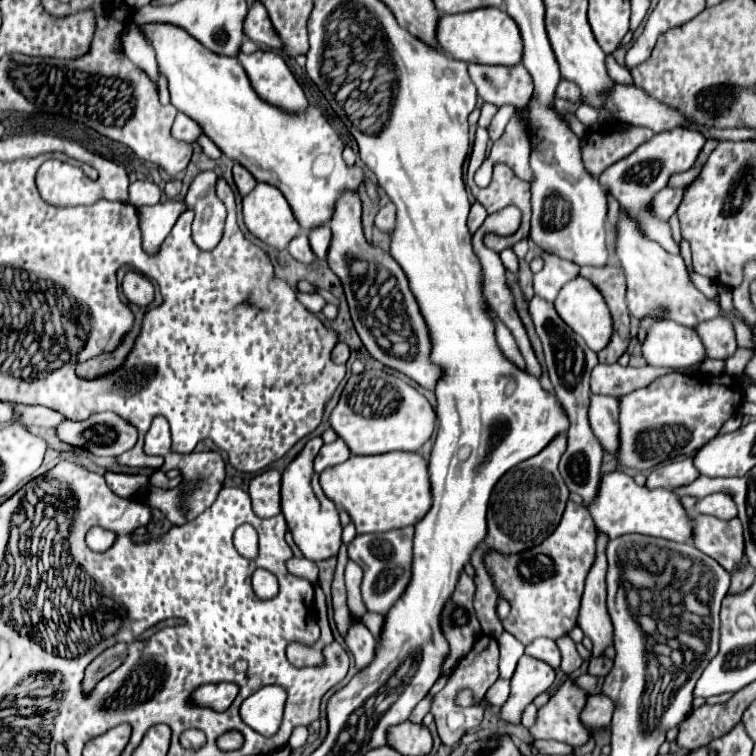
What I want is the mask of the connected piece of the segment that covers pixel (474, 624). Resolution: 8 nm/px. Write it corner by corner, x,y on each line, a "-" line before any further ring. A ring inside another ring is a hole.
462,573
454,595
448,599
442,611
442,631
450,643
450,653
452,653
442,667
444,677
454,671
462,655
466,655
474,647
476,639
482,637
482,629
472,607
472,595
468,591
464,593
460,591
462,583
468,583
466,573

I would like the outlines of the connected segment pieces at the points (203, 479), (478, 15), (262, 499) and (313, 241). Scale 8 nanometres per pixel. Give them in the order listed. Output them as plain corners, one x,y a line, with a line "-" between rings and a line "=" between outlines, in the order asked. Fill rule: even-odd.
168,451
164,455
164,465
160,469
180,469
182,483
176,489
168,489
168,491
150,487
148,493
144,493
144,499
154,509
160,509
172,525
184,525
184,523
196,519
204,509
208,509
216,501
218,491
222,489
222,483
226,477
226,463
220,457
220,453
216,453
216,451
188,453
188,455
=
496,7
474,9
468,13
442,15
438,23
438,43
454,59
482,65
518,65
522,61
522,35
514,19
=
270,469
256,475
248,489
252,497
252,509
258,517
270,519
280,513
280,473
=
328,225
314,227
308,233
308,239
310,239
310,247
312,247
314,255
318,259
324,259
326,257
326,251
328,251
328,245
330,245
330,227

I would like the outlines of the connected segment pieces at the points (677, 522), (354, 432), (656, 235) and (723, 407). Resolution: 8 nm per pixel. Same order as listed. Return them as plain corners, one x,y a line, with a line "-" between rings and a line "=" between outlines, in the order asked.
622,471
602,473
598,495
592,503
586,505
596,529
604,533
608,539
616,539
628,533
640,533
650,537
662,537
678,543
692,541
692,525
690,517
680,505
680,499
670,489
648,489
634,483
634,479
=
368,369
352,375
330,415
330,425
346,441
352,455
376,455
388,451
420,451
432,439
436,415
424,395
384,369
=
674,127
670,131
656,133
650,141
642,143
636,151
632,151
628,157
620,159
618,163
608,167
600,175
600,183
606,185
606,189
618,199
620,207
626,209
640,223
644,235
654,239
654,241
658,241
670,253
680,253
680,245
672,239
670,225
666,221
660,221
660,219
656,219
656,217
652,217
648,213
648,205
650,205
650,199
662,187
666,187
670,175
688,171
694,165
694,161
696,161
698,153
702,151
704,143
706,143
706,139
702,139
700,131
694,131
692,127
=
672,373
652,381
644,389
636,389
620,399
620,445
616,461
622,467
638,471
650,471
660,463
676,459
680,455
694,455
706,441
714,439
720,427
736,413
740,405
740,383
730,375
682,375

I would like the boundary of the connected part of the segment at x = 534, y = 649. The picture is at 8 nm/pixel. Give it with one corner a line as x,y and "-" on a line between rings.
546,637
534,639
534,641
526,647
526,655
540,659
540,661
548,663
548,665
554,667
554,669
560,667
560,651
558,651
558,647
556,647
556,643
554,643
552,639
546,639

